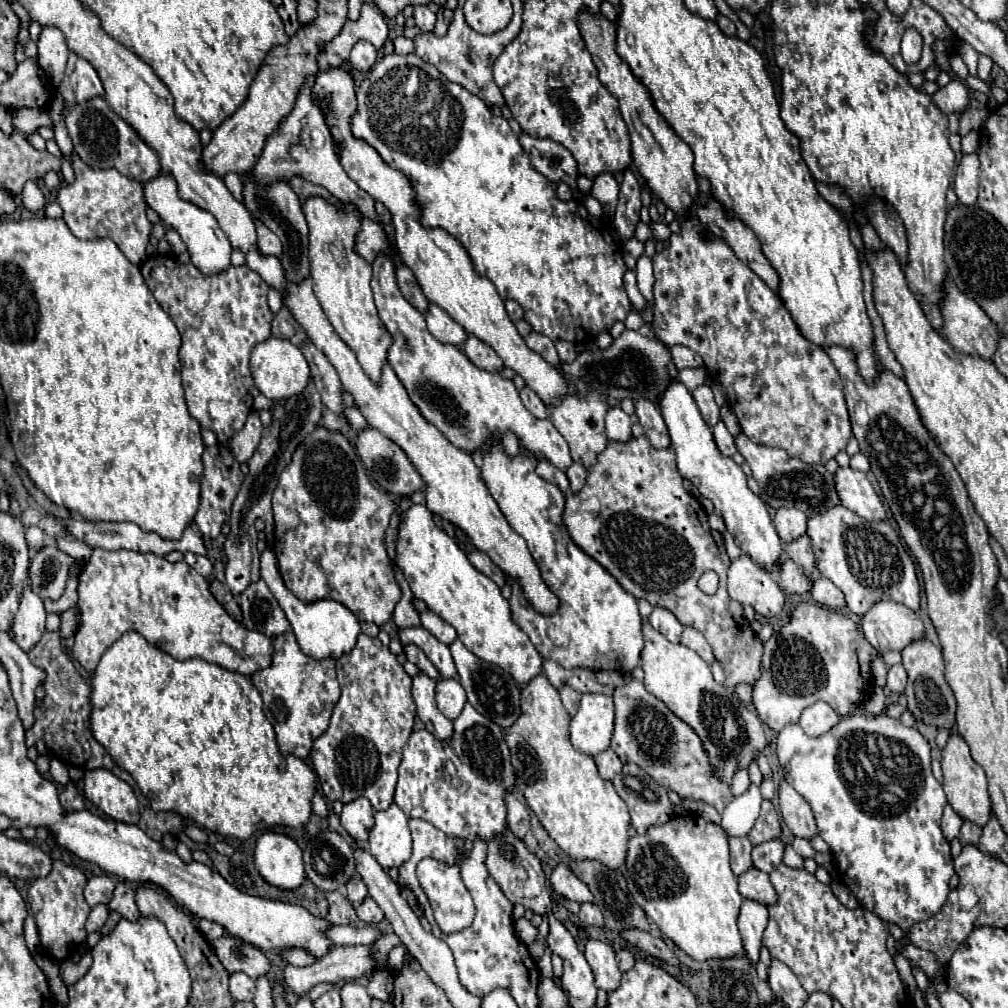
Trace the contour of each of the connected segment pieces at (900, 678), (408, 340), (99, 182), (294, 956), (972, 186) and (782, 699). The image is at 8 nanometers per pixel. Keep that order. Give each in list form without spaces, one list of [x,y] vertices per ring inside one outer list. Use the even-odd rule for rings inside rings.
[[[894,664],[890,670],[888,670],[888,682],[886,686],[892,690],[892,692],[904,692],[906,688],[906,670],[902,664]]]
[[[384,252],[376,256],[372,268],[374,302],[384,326],[394,336],[394,344],[388,352],[388,362],[420,414],[432,426],[436,426],[450,444],[468,454],[474,454],[478,450],[488,452],[494,438],[502,438],[506,432],[512,432],[530,454],[544,458],[566,472],[572,464],[572,458],[564,436],[554,428],[554,424],[546,418],[540,420],[532,416],[524,408],[512,380],[502,378],[498,372],[488,372],[474,366],[460,348],[442,344],[428,332],[424,314],[420,314],[402,296],[396,284],[396,266]]]
[[[78,156],[72,160],[72,166],[76,172],[74,182],[60,186],[56,194],[56,202],[64,210],[64,222],[72,234],[82,240],[110,236],[132,264],[140,264],[146,258],[144,250],[152,230],[152,224],[146,218],[142,184],[118,170],[92,170]]]
[[[288,950],[288,952],[284,952],[284,960],[286,960],[290,966],[308,966],[308,964],[316,962],[316,958],[310,956],[310,954],[304,952],[304,950]]]
[[[978,154],[962,156],[956,178],[954,178],[954,192],[964,206],[974,206],[978,200],[978,186],[980,186],[980,160]]]
[[[802,602],[780,632],[764,644],[762,678],[754,684],[754,706],[760,720],[780,732],[788,724],[796,724],[802,710],[816,700],[826,700],[840,716],[856,710],[872,684],[870,662],[876,650],[864,640],[856,622],[840,610],[828,610]],[[810,660],[810,678],[808,678]]]

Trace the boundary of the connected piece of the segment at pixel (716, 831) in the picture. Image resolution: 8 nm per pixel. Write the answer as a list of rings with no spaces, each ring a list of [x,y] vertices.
[[[694,814],[676,816],[662,826],[652,826],[646,834],[630,838],[628,858],[626,866],[622,868],[622,874],[636,904],[642,906],[646,916],[658,924],[662,934],[670,938],[690,958],[702,962],[710,958],[746,956],[736,926],[738,910],[744,898],[740,896],[736,876],[730,870],[728,836],[720,826],[706,822],[702,816]]]

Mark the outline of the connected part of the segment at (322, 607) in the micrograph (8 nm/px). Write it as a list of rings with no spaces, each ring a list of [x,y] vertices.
[[[268,546],[262,554],[260,554],[260,578],[268,584],[268,588],[272,590],[272,594],[276,596],[280,608],[284,610],[296,640],[302,648],[304,654],[308,656],[316,656],[316,658],[334,658],[338,660],[340,656],[344,656],[344,652],[352,650],[352,644],[356,644],[356,636],[360,634],[360,622],[356,620],[356,616],[340,602],[336,600],[314,600],[314,602],[302,602],[298,600],[282,582],[282,576],[278,572],[276,566],[276,556],[272,552],[272,546]]]

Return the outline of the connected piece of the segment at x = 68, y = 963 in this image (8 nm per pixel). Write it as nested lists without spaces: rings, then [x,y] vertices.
[[[90,951],[82,956],[82,960],[78,964],[74,964],[72,960],[64,960],[62,966],[60,966],[60,978],[64,980],[64,984],[72,986],[72,984],[76,984],[76,980],[80,980],[80,976],[84,976],[84,972],[88,972],[90,964],[92,964]]]

